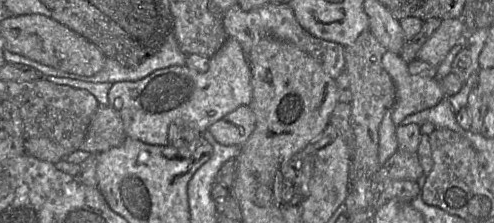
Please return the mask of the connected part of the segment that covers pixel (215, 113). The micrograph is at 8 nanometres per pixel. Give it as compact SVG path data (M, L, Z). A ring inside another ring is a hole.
M228 38L220 50L209 58L206 72L198 72L186 65L171 66L156 70L138 81L113 83L108 92L108 106L120 115L127 137L146 144L165 146L174 139L171 136L169 140L170 128L171 135L174 131L182 131L181 126L203 133L239 106L249 105L252 93L248 58L240 43Z

